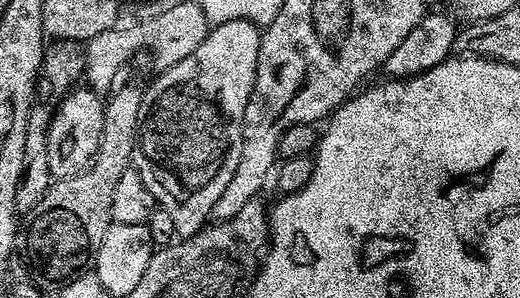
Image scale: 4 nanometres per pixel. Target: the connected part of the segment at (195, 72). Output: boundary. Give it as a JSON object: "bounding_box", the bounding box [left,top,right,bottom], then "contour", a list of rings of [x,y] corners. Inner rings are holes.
{"bounding_box":[132,19,261,238],"contour":[[[232,19],[228,23],[220,23],[211,28],[204,43],[200,43],[200,47],[196,47],[196,51],[192,51],[192,55],[180,59],[180,63],[176,63],[172,67],[161,70],[157,74],[158,78],[150,86],[145,86],[138,112],[138,138],[134,144],[132,168],[140,175],[144,187],[148,187],[157,208],[168,211],[168,215],[172,215],[172,224],[176,226],[176,234],[179,238],[195,237],[197,233],[206,228],[216,207],[216,199],[220,199],[220,195],[224,195],[224,187],[228,187],[232,175],[236,175],[236,166],[240,163],[240,147],[244,143],[242,134],[244,107],[248,107],[248,99],[252,95],[252,87],[256,83],[256,55],[260,55],[261,38],[259,26],[255,25],[253,21]]]}

